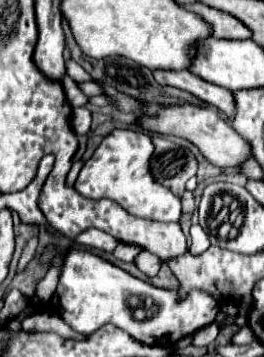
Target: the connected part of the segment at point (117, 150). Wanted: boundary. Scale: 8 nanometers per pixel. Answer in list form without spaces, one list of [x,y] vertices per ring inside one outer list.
[[[136,129],[112,131],[94,151],[94,155],[84,163],[74,189],[84,197],[92,197],[92,199],[108,197],[120,203],[120,207],[124,207],[128,213],[136,217],[154,219],[154,221],[180,221],[182,215],[180,197],[176,197],[172,191],[156,183],[154,177],[150,175],[148,165],[150,165],[150,155],[154,151],[152,147],[154,145],[144,131],[136,131]]]

